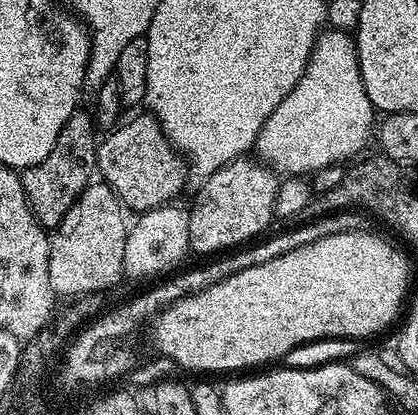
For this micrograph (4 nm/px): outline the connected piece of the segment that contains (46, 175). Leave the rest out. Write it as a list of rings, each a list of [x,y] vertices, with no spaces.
[[[84,111],[72,113],[67,123],[63,123],[63,131],[59,131],[59,139],[55,139],[55,147],[51,147],[47,159],[43,159],[43,163],[35,163],[29,169],[20,170],[19,176],[29,206],[33,208],[38,223],[44,225],[46,230],[57,229],[81,192],[94,180],[99,137],[93,134],[93,129],[95,121],[90,114],[88,117]]]

